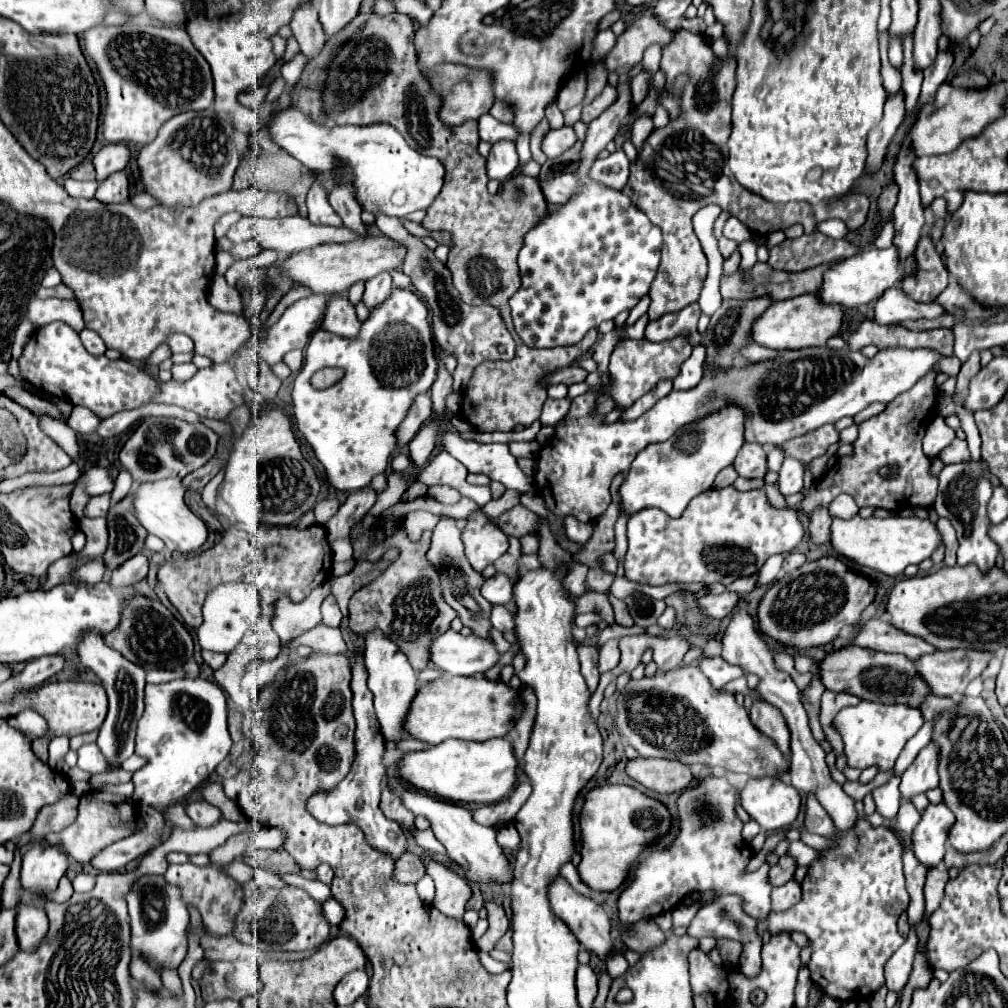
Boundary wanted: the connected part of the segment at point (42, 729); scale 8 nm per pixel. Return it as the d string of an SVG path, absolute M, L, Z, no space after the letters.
M30 709L23 710L16 716L8 718L8 724L26 733L31 741L43 737L48 731L48 725L42 716L35 713L36 711Z

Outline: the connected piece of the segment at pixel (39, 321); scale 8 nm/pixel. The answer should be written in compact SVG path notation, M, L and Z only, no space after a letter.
M34 297L26 317L34 325L34 329L40 329L52 321L64 321L74 331L84 329L82 311L76 299L38 299Z

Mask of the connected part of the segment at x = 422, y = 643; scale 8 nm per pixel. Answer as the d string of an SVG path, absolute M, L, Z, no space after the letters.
M352 527L350 539L354 545L354 561L360 559L380 559L388 547L398 547L400 557L384 571L382 577L374 579L370 585L358 589L348 603L348 613L350 613L350 629L358 635L366 635L372 627L378 627L384 631L386 637L394 639L404 655L408 657L410 665L420 671L426 669L428 665L428 649L430 643L442 635L448 627L450 621L456 617L456 611L444 601L442 597L442 587L440 587L440 573L428 563L426 553L430 547L430 531L424 531L418 541L410 541L408 533L404 527L400 527L394 535L386 537L384 541L372 541L370 531L360 527Z

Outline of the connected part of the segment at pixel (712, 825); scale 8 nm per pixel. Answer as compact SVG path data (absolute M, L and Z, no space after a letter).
M706 775L704 781L692 783L686 793L682 791L676 799L680 833L666 849L652 851L634 869L634 875L618 897L618 917L622 923L636 923L650 915L672 911L688 895L708 889L718 895L742 895L746 913L756 919L770 915L772 885L768 883L768 867L764 865L756 873L744 871L752 851L746 841L742 841L742 821L736 815L736 805L736 787L732 787L726 777Z

